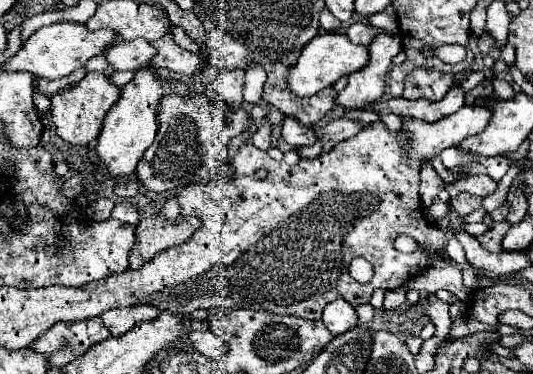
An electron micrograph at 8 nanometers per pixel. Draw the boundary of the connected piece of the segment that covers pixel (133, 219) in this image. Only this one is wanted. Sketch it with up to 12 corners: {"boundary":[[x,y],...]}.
{"boundary":[[119,201],[111,213],[129,225],[137,225],[137,209],[129,201]]}

